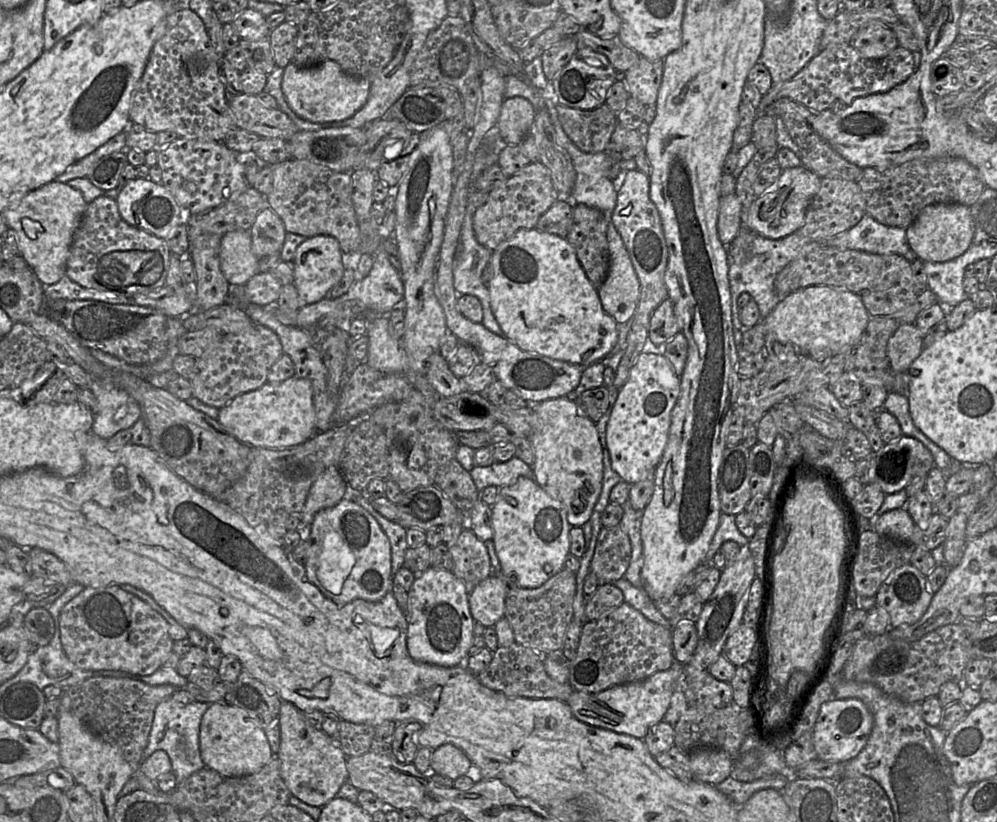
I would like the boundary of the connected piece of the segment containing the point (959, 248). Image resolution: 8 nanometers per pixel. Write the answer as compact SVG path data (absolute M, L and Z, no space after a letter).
M937 203L921 210L914 222L906 228L911 250L923 262L947 262L970 247L974 237L974 221L970 207L957 203Z

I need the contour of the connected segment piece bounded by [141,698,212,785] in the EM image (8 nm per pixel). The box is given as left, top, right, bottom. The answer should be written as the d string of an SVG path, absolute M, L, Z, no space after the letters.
M171 698L161 701L154 712L148 744L145 748L141 763L146 761L156 750L165 751L172 765L177 785L186 780L193 773L203 769L205 764L200 753L200 724L204 713L212 703L194 701L190 704L179 704Z

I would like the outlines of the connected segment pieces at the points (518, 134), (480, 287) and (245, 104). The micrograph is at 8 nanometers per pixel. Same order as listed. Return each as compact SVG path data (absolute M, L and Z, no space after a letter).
M515 96L505 99L497 127L507 145L520 144L531 133L536 112L529 100Z
M467 205L453 263L453 286L457 294L478 298L483 311L481 324L495 335L505 337L492 312L488 286L481 279L484 268L490 262L492 250L476 239L473 228L476 209Z
M238 94L229 102L229 109L238 128L261 138L279 138L288 141L299 131L297 125L279 108L268 108L256 95Z

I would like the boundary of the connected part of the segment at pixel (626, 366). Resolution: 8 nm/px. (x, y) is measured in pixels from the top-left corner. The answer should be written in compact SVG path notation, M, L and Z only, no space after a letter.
M640 170L628 171L617 192L617 204L611 217L612 224L621 235L640 282L638 306L632 318L624 355L615 372L613 387L616 389L621 389L626 383L632 366L643 351L644 344L649 336L652 315L658 306L668 299L668 291L664 283L664 274L668 263L668 248L661 218L655 204L650 199L649 190L650 181L645 173Z

